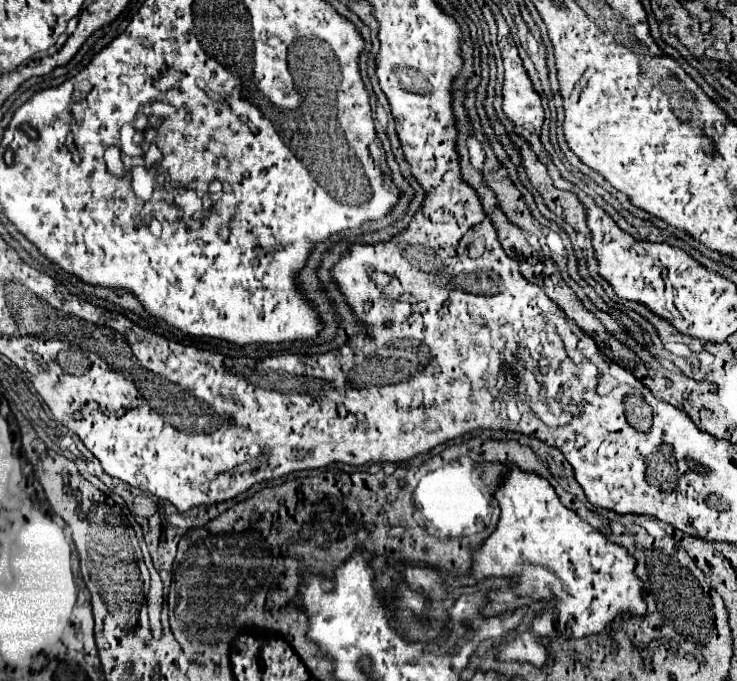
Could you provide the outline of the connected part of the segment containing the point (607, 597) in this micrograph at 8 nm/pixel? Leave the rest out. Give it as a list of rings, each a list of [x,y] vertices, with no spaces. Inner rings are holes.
[[[510,467],[508,477],[504,479],[502,487],[494,495],[500,503],[500,523],[496,531],[482,543],[482,547],[476,551],[474,559],[474,575],[446,581],[447,591],[449,587],[473,586],[482,577],[518,577],[520,579],[520,593],[532,595],[534,599],[550,599],[554,597],[558,601],[558,617],[554,621],[552,631],[548,635],[562,635],[562,637],[586,637],[592,633],[602,633],[610,621],[620,613],[634,613],[644,615],[646,603],[640,595],[642,585],[640,579],[632,573],[636,561],[628,555],[628,551],[616,543],[610,543],[604,535],[600,535],[594,527],[590,527],[586,521],[582,521],[574,511],[566,509],[554,491],[554,487],[534,475],[524,473],[518,467]]]

